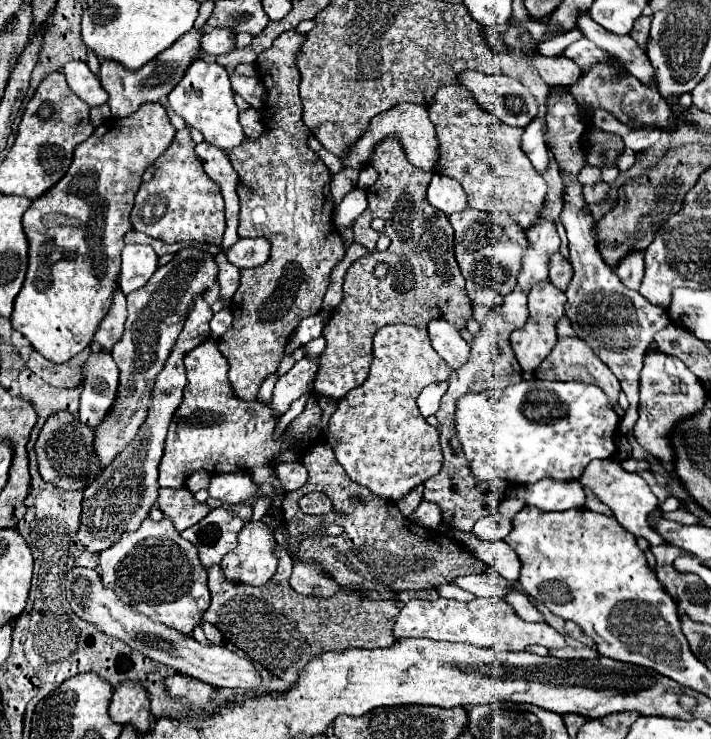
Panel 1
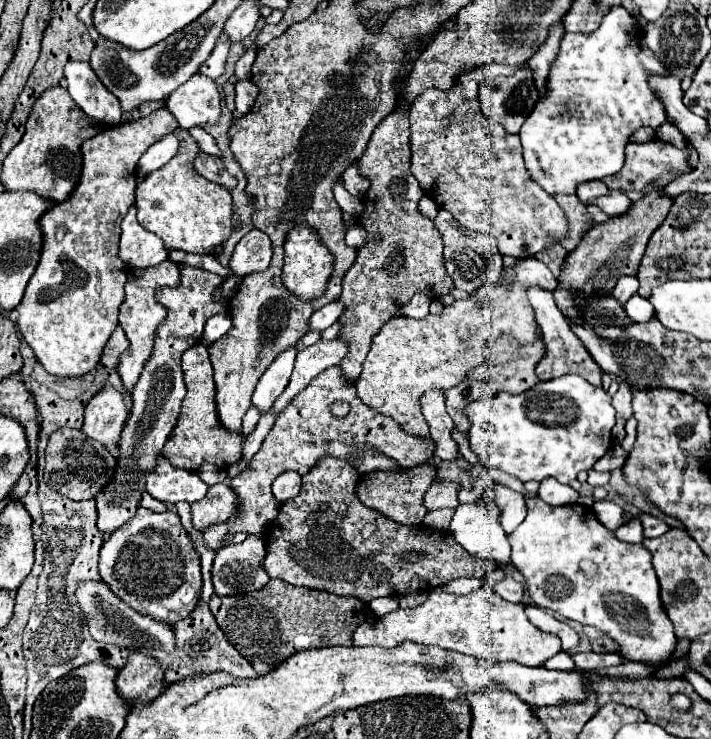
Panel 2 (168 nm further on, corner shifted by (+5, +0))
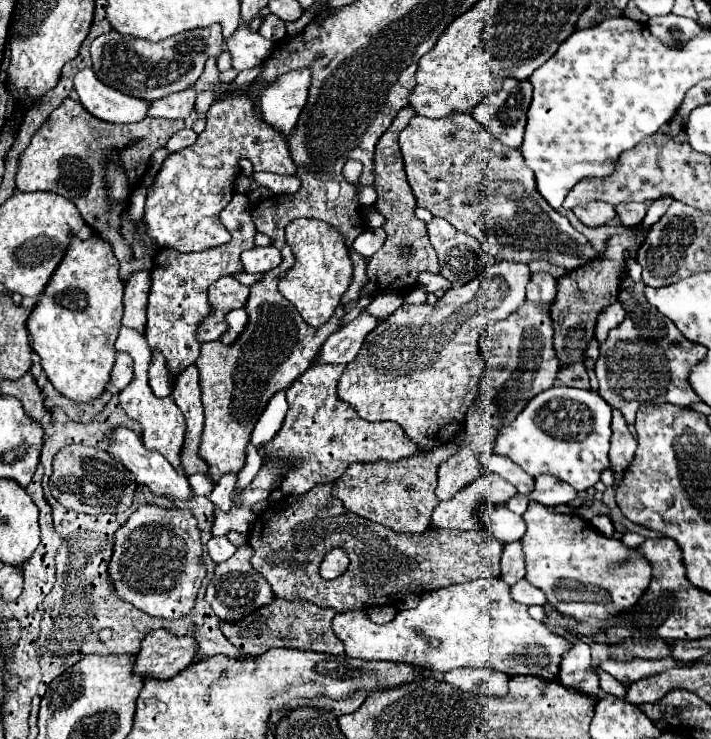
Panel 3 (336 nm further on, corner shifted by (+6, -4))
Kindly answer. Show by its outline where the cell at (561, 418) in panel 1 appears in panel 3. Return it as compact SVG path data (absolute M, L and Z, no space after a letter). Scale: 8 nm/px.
M551 387L535 395L513 423L497 431L495 453L509 457L531 477L553 475L569 483L575 491L585 491L599 481L599 473L609 465L609 439L611 405L599 393Z

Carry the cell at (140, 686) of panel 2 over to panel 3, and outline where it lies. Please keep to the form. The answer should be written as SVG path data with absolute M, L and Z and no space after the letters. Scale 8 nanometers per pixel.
M165 629L149 633L135 655L133 673L141 679L165 681L193 663L193 639L175 637Z

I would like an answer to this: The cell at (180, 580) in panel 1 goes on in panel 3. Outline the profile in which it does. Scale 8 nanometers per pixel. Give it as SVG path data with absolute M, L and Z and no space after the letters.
M141 505L115 533L107 573L117 597L139 611L167 621L185 617L195 607L195 597L205 577L195 517L185 509Z

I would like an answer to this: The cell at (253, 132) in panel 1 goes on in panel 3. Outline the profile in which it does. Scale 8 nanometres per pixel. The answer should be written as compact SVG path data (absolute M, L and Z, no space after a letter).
M267 15L263 25L259 27L259 33L265 37L265 39L271 39L273 43L285 39L285 23L281 19L277 19L277 15Z

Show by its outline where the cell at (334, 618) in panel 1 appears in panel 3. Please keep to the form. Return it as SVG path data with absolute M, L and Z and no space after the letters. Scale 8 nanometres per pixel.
M273 597L273 601L259 611L239 619L237 623L221 621L221 631L239 649L243 659L255 659L269 649L301 649L301 651L323 651L331 655L341 655L345 651L341 639L333 633L331 621L337 615L331 607L319 607L309 601L285 601Z

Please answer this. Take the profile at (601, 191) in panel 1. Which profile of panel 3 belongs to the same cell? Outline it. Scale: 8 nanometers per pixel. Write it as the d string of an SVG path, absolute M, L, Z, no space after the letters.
M621 203L615 207L615 213L623 227L637 227L645 217L647 207L643 203Z

